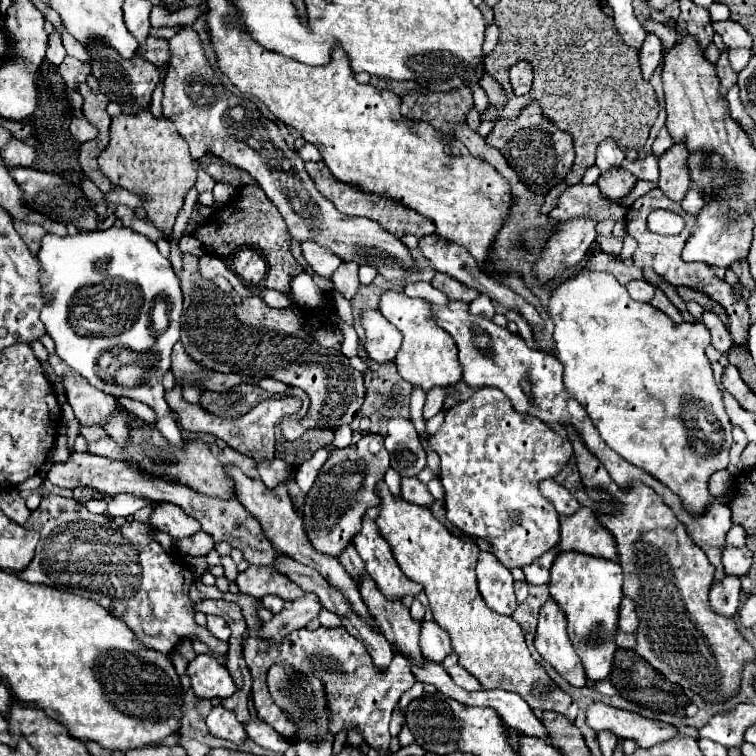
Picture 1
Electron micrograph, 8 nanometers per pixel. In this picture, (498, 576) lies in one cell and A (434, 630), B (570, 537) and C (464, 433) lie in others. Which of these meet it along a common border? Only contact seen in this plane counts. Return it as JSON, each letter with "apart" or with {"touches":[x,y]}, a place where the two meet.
{"A":"apart","B":"apart","C":{"touches":[500,561]}}

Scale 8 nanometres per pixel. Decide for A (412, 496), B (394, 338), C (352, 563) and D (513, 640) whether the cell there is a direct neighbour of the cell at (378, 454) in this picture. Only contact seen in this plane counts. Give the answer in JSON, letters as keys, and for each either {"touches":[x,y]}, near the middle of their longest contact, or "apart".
{"A":"apart","B":"apart","C":{"touches":[343,548]},"D":{"touches":[378,493]}}

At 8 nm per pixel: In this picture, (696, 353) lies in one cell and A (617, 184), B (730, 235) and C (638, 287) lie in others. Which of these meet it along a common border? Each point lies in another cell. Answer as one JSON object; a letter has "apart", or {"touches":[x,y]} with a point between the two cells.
{"A":"apart","B":"apart","C":{"touches":[633,298]}}

